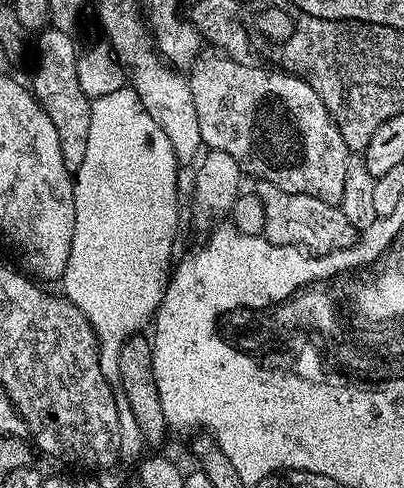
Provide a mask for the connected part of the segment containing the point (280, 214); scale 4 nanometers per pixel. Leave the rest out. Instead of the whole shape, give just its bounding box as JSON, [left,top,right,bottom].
[253,180,354,249]

